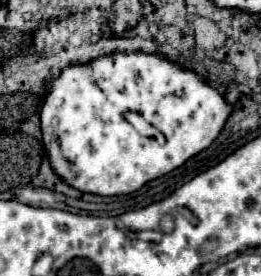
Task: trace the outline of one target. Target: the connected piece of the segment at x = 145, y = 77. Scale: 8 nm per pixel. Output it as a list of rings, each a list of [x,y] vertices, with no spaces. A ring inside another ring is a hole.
[[[112,54],[106,58],[106,62],[92,64],[86,70],[88,76],[80,76],[80,66],[70,66],[56,80],[52,80],[52,90],[48,92],[40,112],[44,146],[46,150],[58,148],[62,160],[68,160],[66,168],[70,172],[70,182],[66,184],[80,192],[102,196],[132,194],[132,190],[142,188],[148,180],[152,180],[152,176],[164,176],[182,166],[194,154],[208,148],[232,112],[232,106],[222,96],[218,96],[218,92],[208,86],[196,72],[172,64],[170,60],[156,54]],[[128,112],[148,116],[148,122],[154,128],[160,128],[160,132],[166,136],[166,144],[160,146],[156,138],[140,136],[136,128],[126,120]],[[110,148],[128,148],[128,166],[124,164],[126,160],[122,156],[112,156]]]

